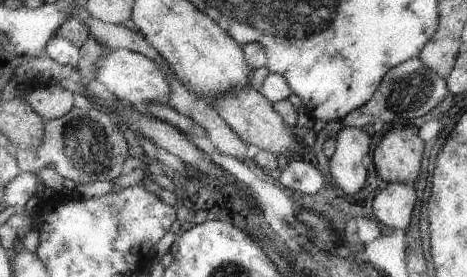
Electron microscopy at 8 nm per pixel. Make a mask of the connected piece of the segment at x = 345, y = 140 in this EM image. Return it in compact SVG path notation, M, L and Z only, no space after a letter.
M344 126L335 136L336 152L329 159L329 173L337 185L341 186L348 194L356 194L367 183L368 171L363 159L371 153L371 136L364 128L357 126Z

